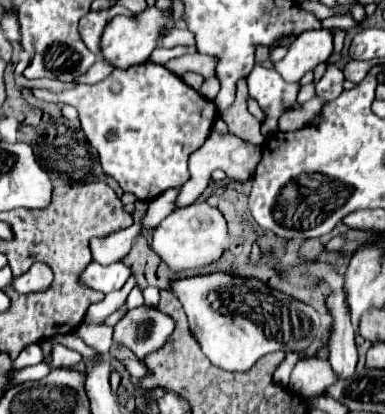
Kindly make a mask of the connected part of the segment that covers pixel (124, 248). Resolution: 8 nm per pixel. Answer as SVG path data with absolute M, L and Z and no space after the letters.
M136 200L134 202L134 212L132 212L134 214L134 224L130 228L118 230L116 234L110 234L106 238L98 238L98 240L94 238L92 240L92 254L94 254L96 262L112 264L116 260L122 260L130 252L134 238L142 230L142 220L146 216L146 206L148 206L148 202Z

